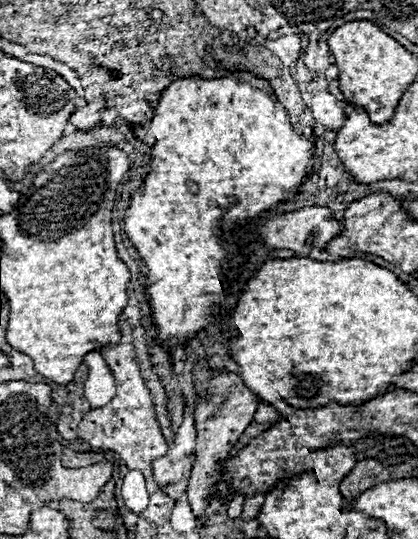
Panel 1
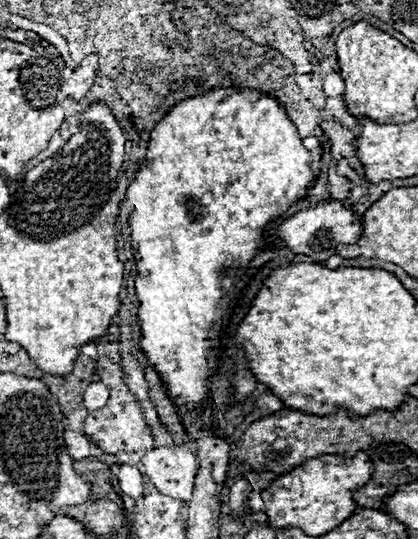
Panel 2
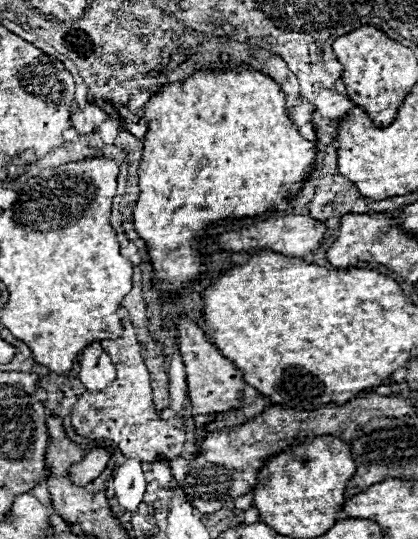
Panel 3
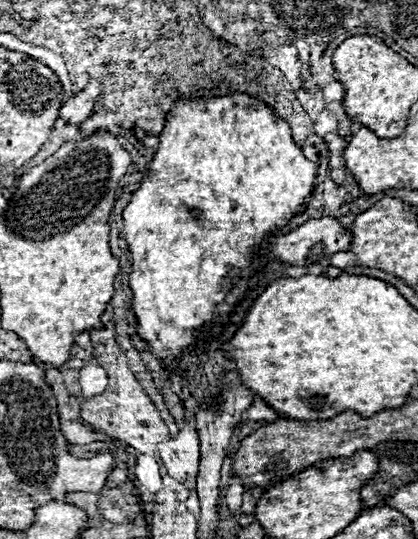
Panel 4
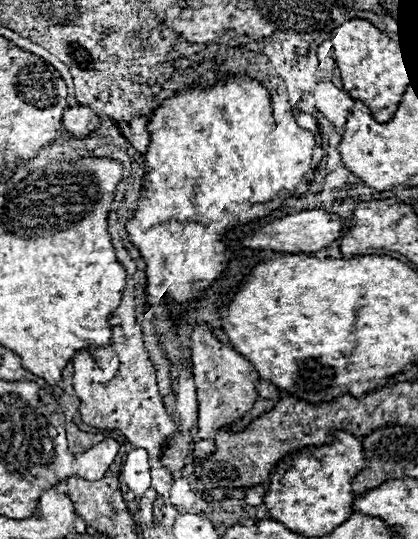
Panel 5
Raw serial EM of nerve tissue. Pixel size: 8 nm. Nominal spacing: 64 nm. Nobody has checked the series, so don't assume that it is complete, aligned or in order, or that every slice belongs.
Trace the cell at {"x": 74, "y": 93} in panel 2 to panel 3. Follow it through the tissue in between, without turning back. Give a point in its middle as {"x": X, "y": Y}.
{"x": 87, "y": 121}

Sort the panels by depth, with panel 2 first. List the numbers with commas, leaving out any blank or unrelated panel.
2, 4, 1, 5, 3

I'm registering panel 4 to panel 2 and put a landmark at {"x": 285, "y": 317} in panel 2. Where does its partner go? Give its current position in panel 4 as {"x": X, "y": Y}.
{"x": 285, "y": 330}

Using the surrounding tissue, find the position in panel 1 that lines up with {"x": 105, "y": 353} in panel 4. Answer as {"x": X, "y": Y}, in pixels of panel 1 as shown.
{"x": 114, "y": 368}

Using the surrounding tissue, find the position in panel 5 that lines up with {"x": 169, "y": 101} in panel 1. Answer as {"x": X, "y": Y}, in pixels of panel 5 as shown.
{"x": 165, "y": 126}

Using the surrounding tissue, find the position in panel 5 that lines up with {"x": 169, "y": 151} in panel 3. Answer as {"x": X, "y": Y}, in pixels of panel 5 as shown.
{"x": 169, "y": 164}

